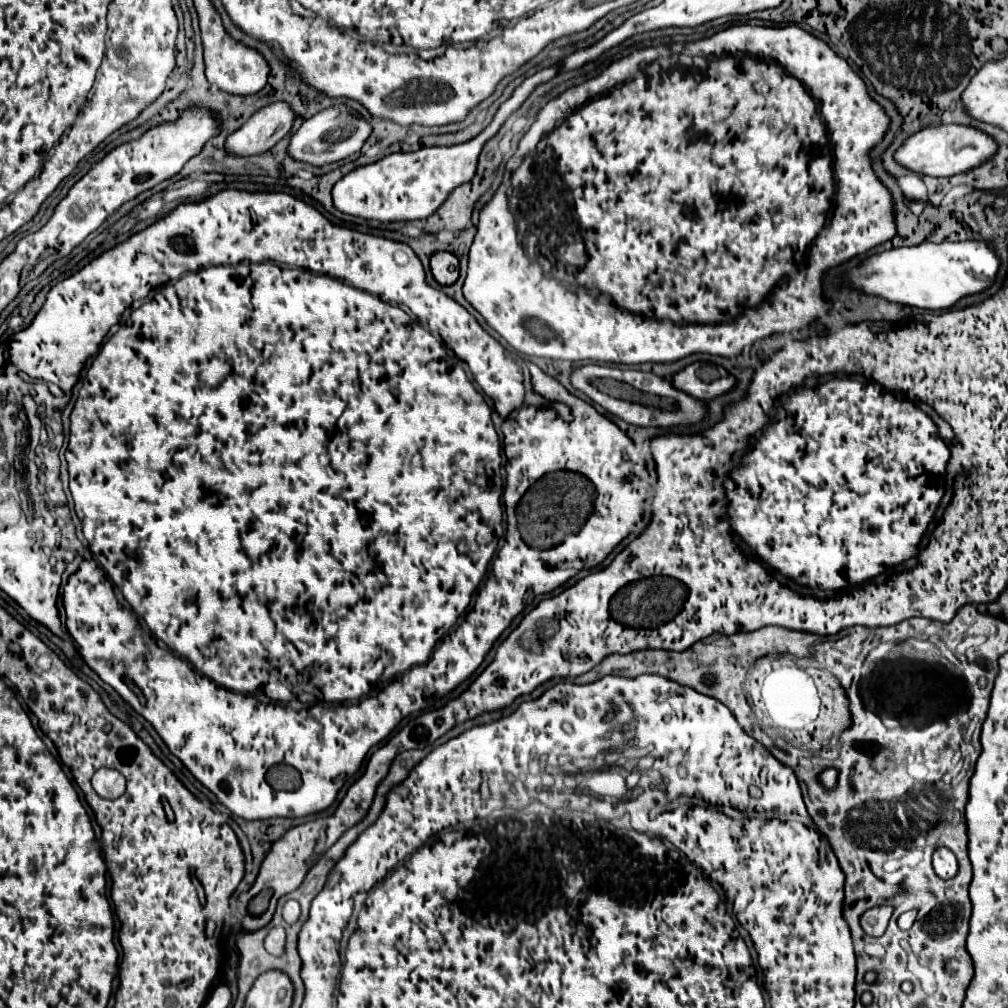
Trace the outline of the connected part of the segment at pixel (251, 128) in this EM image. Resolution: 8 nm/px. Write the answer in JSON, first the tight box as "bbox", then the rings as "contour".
{"bbox":[226,102,296,156],"contour":[[[274,102],[258,110],[238,132],[234,132],[226,148],[238,156],[254,156],[274,148],[294,126],[296,112],[288,102]]]}

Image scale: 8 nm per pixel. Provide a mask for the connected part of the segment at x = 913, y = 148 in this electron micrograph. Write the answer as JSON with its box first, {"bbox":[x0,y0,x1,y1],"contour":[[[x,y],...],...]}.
{"bbox":[896,124,998,178],"contour":[[[944,124],[944,126],[930,126],[930,128],[924,128],[924,130],[912,134],[902,144],[902,148],[896,152],[896,160],[902,166],[906,166],[918,174],[948,178],[948,176],[970,172],[970,170],[986,164],[988,160],[994,158],[996,152],[998,152],[996,140],[990,134],[986,134],[984,130],[974,128],[974,126],[964,126],[964,124]]]}

